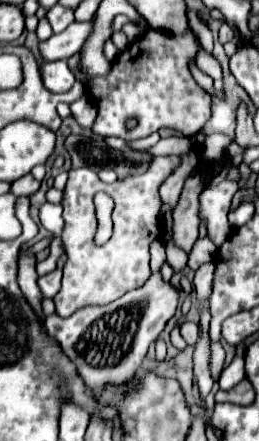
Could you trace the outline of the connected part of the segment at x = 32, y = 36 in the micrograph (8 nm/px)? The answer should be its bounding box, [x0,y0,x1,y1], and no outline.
[24,32,44,66]

